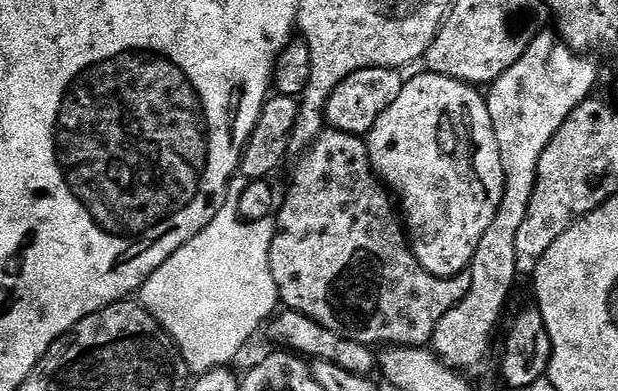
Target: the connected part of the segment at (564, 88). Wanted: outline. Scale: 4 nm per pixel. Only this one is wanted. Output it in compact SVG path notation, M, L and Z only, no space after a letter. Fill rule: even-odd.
M542 31L526 47L526 55L510 67L510 71L503 73L498 80L493 81L486 93L490 119L494 123L494 135L498 135L498 151L502 155L502 171L504 172L504 194L502 203L498 207L498 215L486 235L482 235L482 243L478 243L478 251L474 251L474 259L470 266L472 282L470 291L442 319L438 319L438 327L432 332L431 348L452 368L468 371L470 367L476 367L483 363L492 349L492 332L508 305L508 296L512 293L512 284L518 280L516 264L514 263L514 242L518 236L518 230L522 223L526 223L526 211L530 207L530 199L534 195L536 176L538 175L538 159L542 151L558 135L558 127L566 123L566 119L582 102L593 96L592 88L600 77L600 65L595 61L595 56L585 55L577 51L567 43L562 43L561 38L555 32Z

